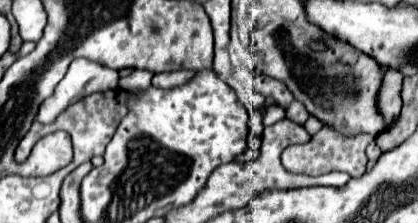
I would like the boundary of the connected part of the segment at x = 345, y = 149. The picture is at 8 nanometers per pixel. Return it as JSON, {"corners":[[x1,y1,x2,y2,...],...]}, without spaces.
{"corners":[[322,126,322,130,318,134,312,136,310,142,306,144,292,144,290,148,286,148,282,152,282,164,290,170,290,172,304,172,304,174,326,174,326,172,334,172,334,170,342,170,348,172,352,178,358,178,366,172,366,148,372,142,372,136,366,134,358,134,358,136,342,136,340,132,334,132,334,128]]}

